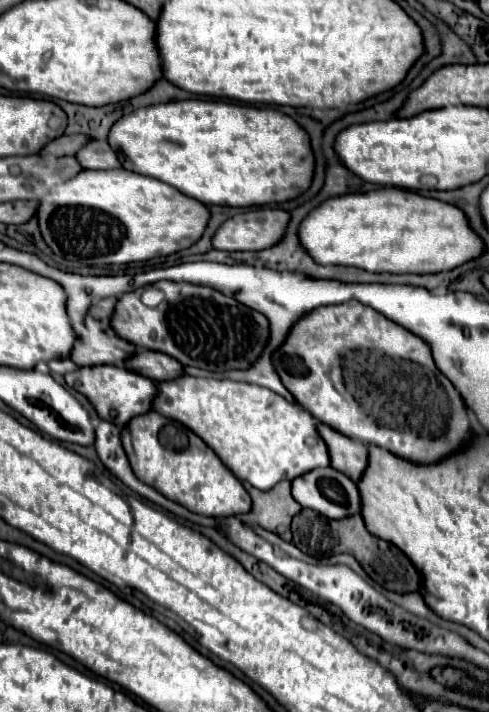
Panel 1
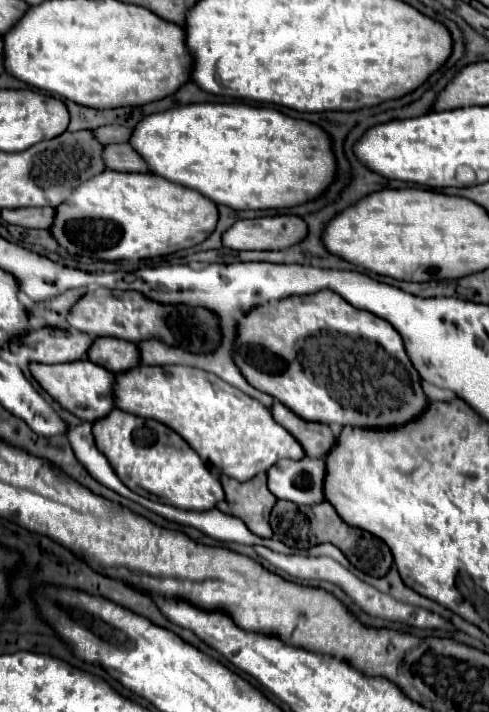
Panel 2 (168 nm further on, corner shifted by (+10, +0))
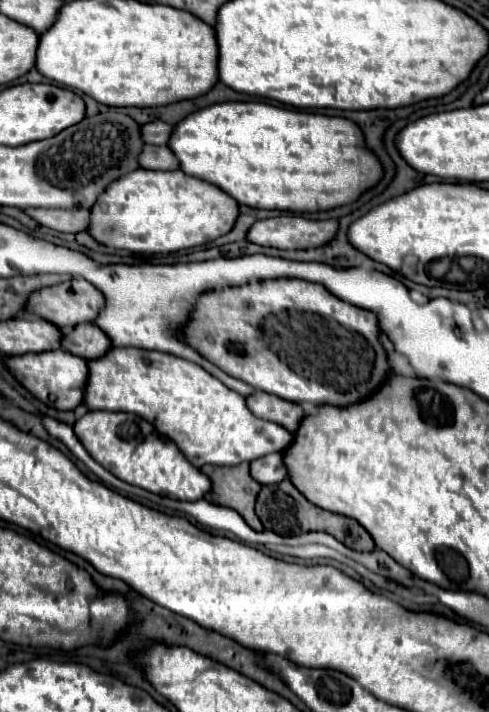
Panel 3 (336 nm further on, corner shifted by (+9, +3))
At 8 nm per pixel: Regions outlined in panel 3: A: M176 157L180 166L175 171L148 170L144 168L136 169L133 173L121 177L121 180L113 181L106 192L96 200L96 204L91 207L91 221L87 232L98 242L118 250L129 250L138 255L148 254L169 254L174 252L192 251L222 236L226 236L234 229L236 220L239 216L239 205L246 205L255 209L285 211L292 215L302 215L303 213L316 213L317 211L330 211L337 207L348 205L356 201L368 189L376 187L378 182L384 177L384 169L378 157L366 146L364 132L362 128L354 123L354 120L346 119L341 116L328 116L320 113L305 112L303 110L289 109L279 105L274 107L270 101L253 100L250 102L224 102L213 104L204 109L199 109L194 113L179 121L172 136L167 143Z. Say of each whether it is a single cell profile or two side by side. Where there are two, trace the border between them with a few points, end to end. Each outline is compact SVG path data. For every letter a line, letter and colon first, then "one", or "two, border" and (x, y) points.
A: two, border (179, 169), (192, 176), (207, 180), (211, 184), (225, 190), (239, 204)

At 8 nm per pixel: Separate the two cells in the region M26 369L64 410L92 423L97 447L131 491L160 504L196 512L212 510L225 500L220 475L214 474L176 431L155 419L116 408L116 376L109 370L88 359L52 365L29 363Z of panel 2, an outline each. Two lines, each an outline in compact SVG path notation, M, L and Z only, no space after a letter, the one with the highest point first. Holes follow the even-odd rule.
M76 360L63 364L29 363L26 369L37 383L64 408L75 414L81 421L95 422L105 419L109 412L116 408L116 376L91 362L91 360Z
M118 408L109 412L105 419L92 422L92 426L97 447L109 459L117 476L141 497L196 512L212 510L225 500L220 475L214 474L195 449L169 426Z

